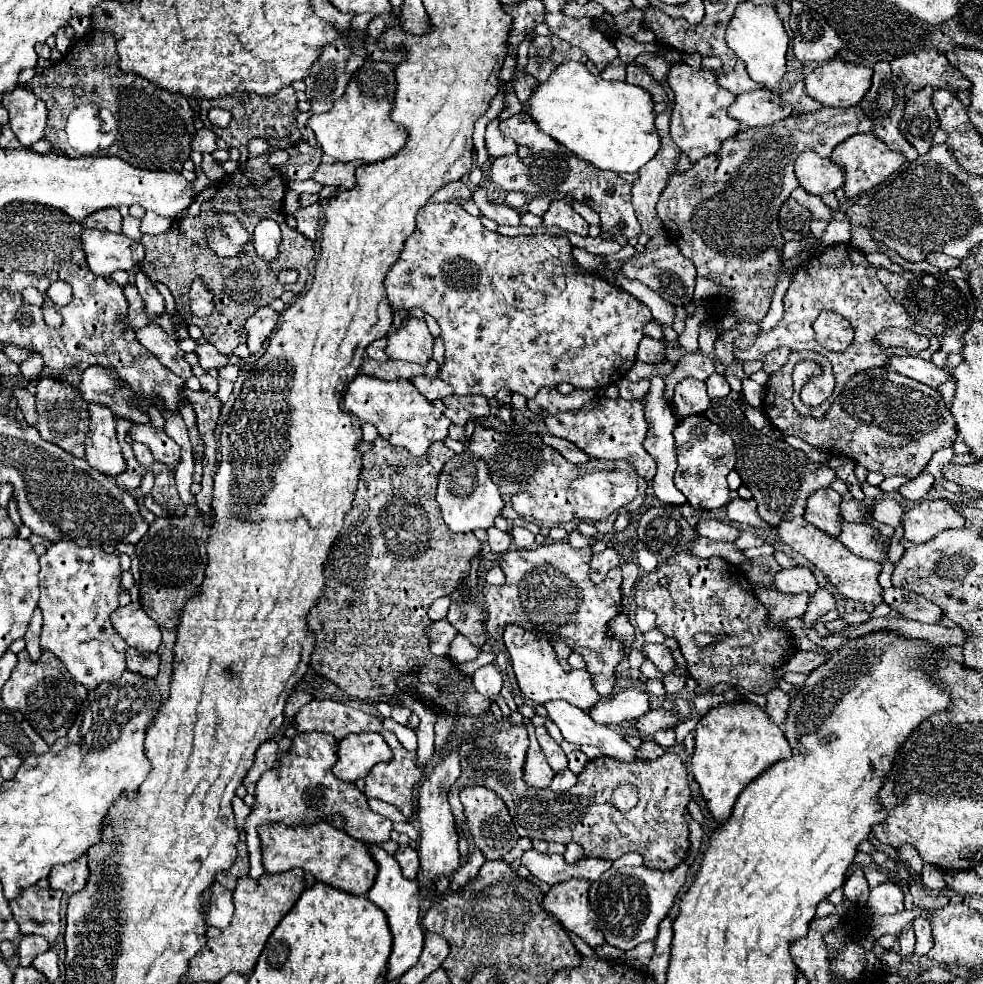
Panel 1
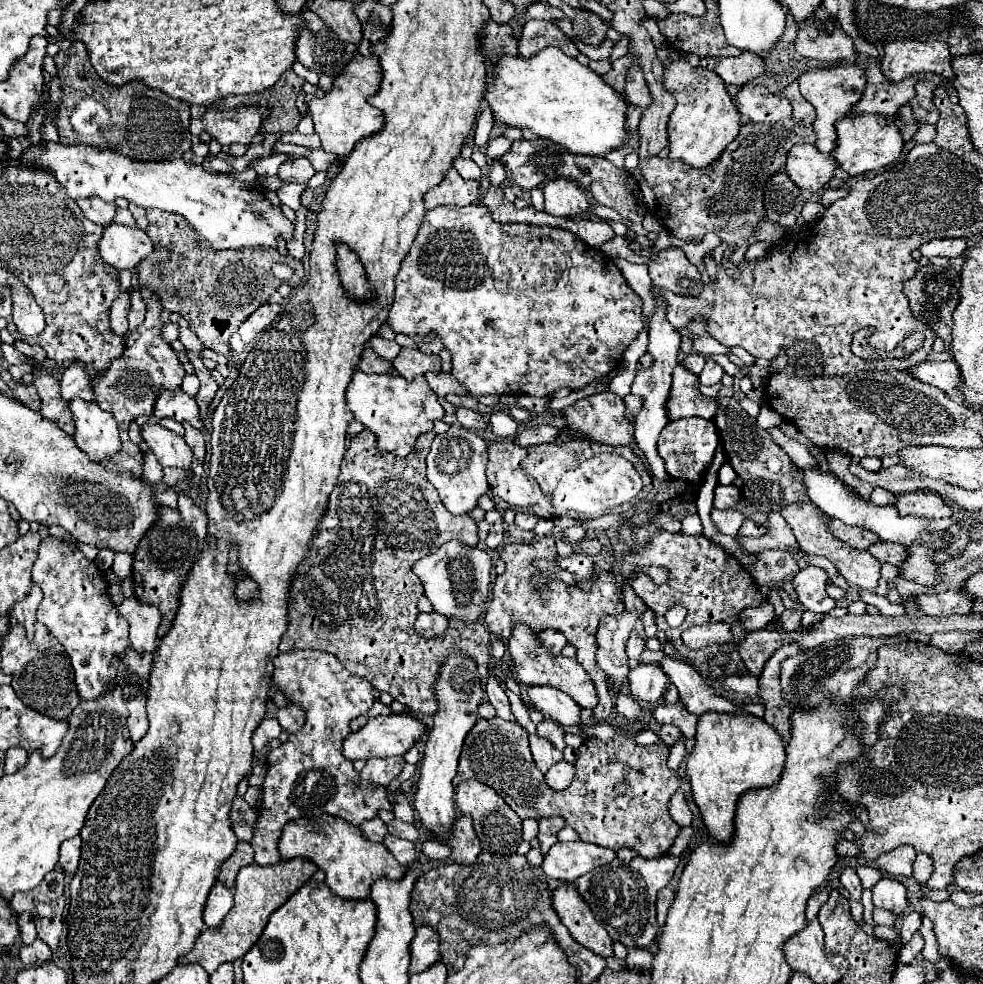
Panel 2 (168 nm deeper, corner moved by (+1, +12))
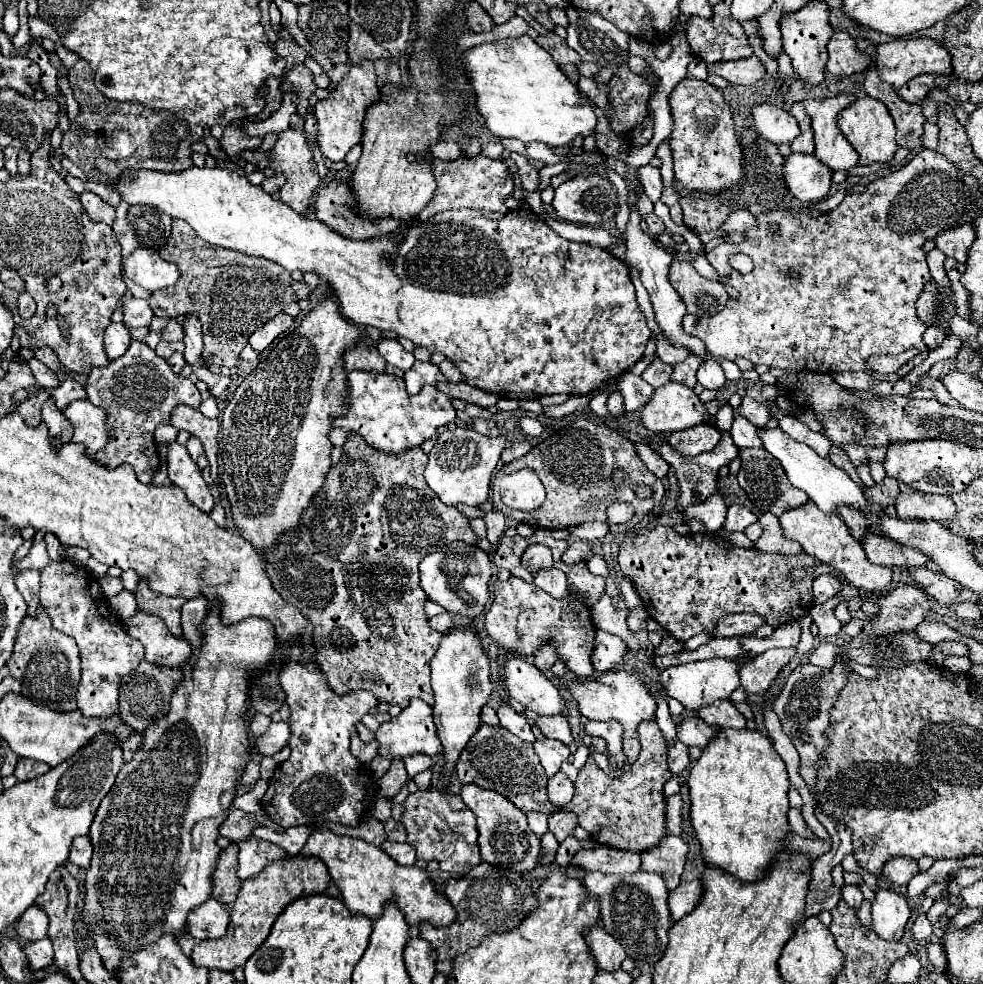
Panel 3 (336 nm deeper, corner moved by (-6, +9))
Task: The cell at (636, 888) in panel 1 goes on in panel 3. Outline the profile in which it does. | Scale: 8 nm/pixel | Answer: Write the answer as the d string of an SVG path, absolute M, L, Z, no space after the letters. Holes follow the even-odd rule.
M639 871L633 875L585 873L583 883L589 893L599 897L603 929L621 943L627 957L631 957L635 963L645 961L647 965L655 965L665 953L669 941L667 931L671 927L665 879L659 873L647 871Z

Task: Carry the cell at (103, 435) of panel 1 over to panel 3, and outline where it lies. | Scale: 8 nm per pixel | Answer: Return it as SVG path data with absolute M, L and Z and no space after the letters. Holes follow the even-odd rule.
M73 401L63 409L63 415L73 425L73 439L75 443L83 443L85 451L91 453L91 457L105 447L109 439L107 431L107 415L103 409L93 405L91 401Z

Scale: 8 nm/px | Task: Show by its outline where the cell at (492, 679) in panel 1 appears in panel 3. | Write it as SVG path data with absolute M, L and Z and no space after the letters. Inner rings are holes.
M501 703L499 711L497 711L497 717L501 721L501 727L505 727L509 733L517 735L519 739L527 741L527 743L535 743L535 735L531 731L531 723L521 717L519 713L515 713L507 703Z

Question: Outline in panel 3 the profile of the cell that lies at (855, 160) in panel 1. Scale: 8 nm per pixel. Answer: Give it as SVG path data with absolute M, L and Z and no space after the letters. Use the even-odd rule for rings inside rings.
M863 95L863 97L855 99L855 103L845 107L837 117L837 127L841 129L845 139L849 139L853 149L859 153L859 165L871 165L877 161L887 163L887 161L891 161L891 157L897 151L893 117L889 115L887 107L881 101L877 101L869 95Z

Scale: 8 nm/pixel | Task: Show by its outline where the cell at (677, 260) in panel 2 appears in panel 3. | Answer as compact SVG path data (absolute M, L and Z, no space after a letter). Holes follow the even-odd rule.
M673 261L669 269L669 283L679 293L689 315L711 317L719 313L727 303L727 291L721 283L703 279L691 263Z

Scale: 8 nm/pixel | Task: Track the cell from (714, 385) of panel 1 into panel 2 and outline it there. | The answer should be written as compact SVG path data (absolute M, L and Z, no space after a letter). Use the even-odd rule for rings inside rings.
M708 358L706 366L704 366L702 374L700 374L700 384L704 384L704 386L718 384L718 382L722 380L722 376L724 376L724 370L722 370L722 366L720 366L720 364L716 364L712 358Z

